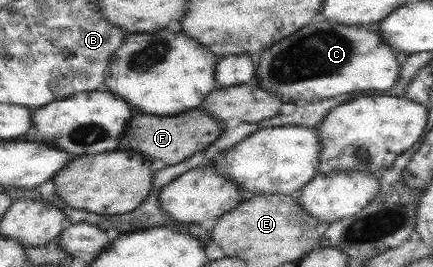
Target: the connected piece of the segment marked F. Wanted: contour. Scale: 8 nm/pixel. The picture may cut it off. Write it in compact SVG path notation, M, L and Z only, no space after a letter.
M200 107L177 114L176 116L155 116L134 113L126 125L125 133L118 143L118 149L138 152L146 159L160 160L166 166L175 165L188 160L193 153L206 149L222 129L218 128L218 121L210 118Z

